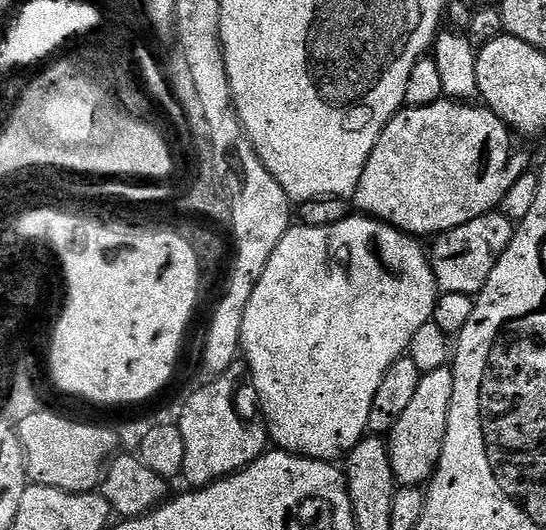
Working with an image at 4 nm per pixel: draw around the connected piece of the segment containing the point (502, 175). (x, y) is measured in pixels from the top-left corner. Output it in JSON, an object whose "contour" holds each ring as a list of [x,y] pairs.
{"contour":[[[441,99],[428,106],[422,107],[404,107],[397,112],[390,119],[388,125],[383,129],[381,137],[377,139],[376,145],[373,147],[372,153],[369,155],[368,161],[365,163],[364,173],[361,174],[360,183],[352,196],[352,202],[361,214],[369,218],[378,219],[382,223],[389,224],[390,227],[396,228],[407,235],[412,235],[425,239],[424,237],[436,237],[440,234],[446,234],[460,225],[467,224],[468,221],[475,220],[476,217],[487,215],[490,211],[497,210],[504,199],[504,196],[516,181],[529,170],[530,157],[522,147],[515,148],[513,139],[513,132],[510,127],[503,121],[502,118],[497,117],[496,114],[484,106],[476,103],[469,103],[459,100]]]}

